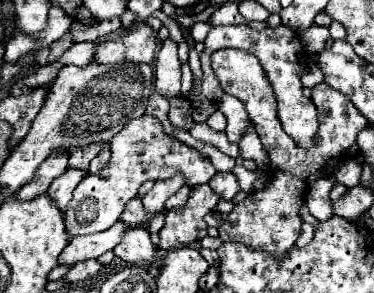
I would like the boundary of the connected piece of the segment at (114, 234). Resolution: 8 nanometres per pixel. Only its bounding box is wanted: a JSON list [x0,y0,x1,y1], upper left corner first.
[60,220,130,264]

